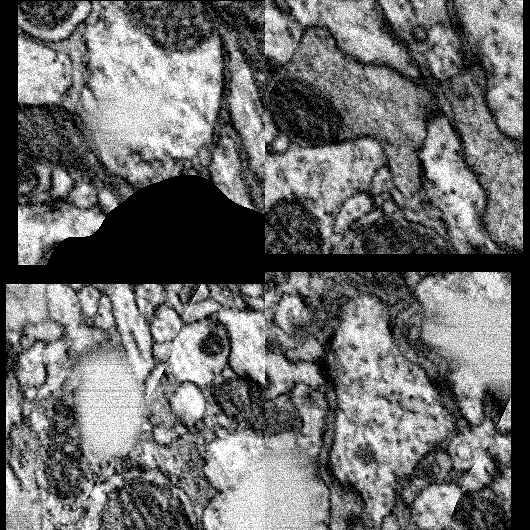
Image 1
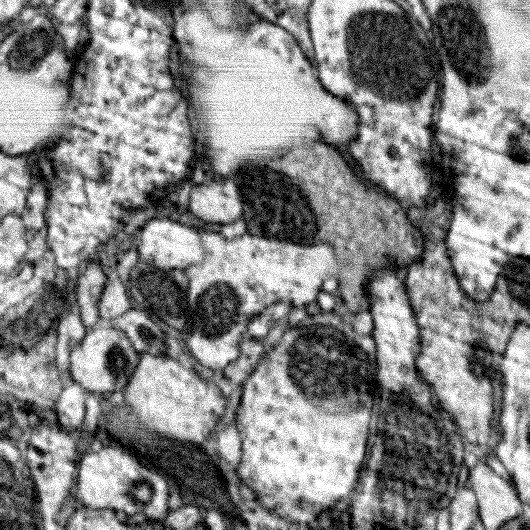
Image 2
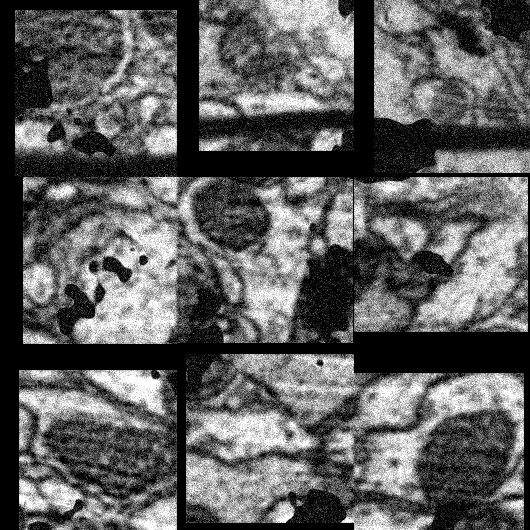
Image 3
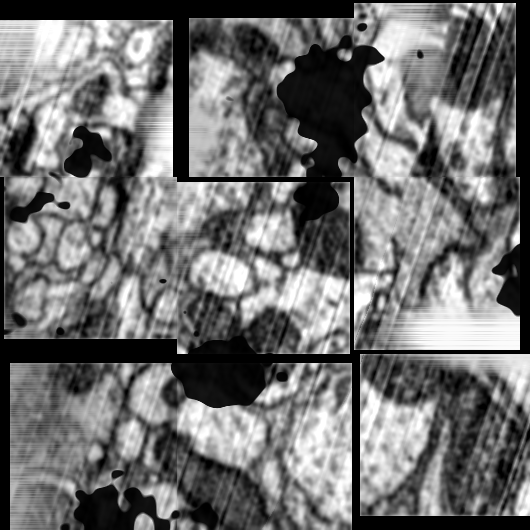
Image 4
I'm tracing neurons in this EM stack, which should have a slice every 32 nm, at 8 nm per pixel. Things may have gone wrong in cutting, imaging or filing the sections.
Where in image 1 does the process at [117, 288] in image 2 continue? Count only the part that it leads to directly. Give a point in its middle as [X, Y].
[168, 326]

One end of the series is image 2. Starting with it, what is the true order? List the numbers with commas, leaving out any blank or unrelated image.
2, 4, 3, 1

